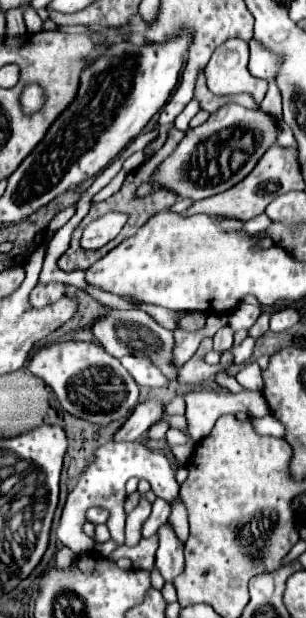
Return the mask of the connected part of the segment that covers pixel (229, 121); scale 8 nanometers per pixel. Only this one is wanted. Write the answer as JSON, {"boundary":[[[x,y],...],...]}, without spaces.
{"boundary":[[[229,103],[215,111],[203,125],[189,129],[175,151],[155,169],[151,179],[141,185],[135,197],[147,197],[155,189],[169,189],[181,199],[199,201],[223,193],[243,181],[263,153],[275,143],[279,129],[263,111],[251,111],[241,105]]]}

